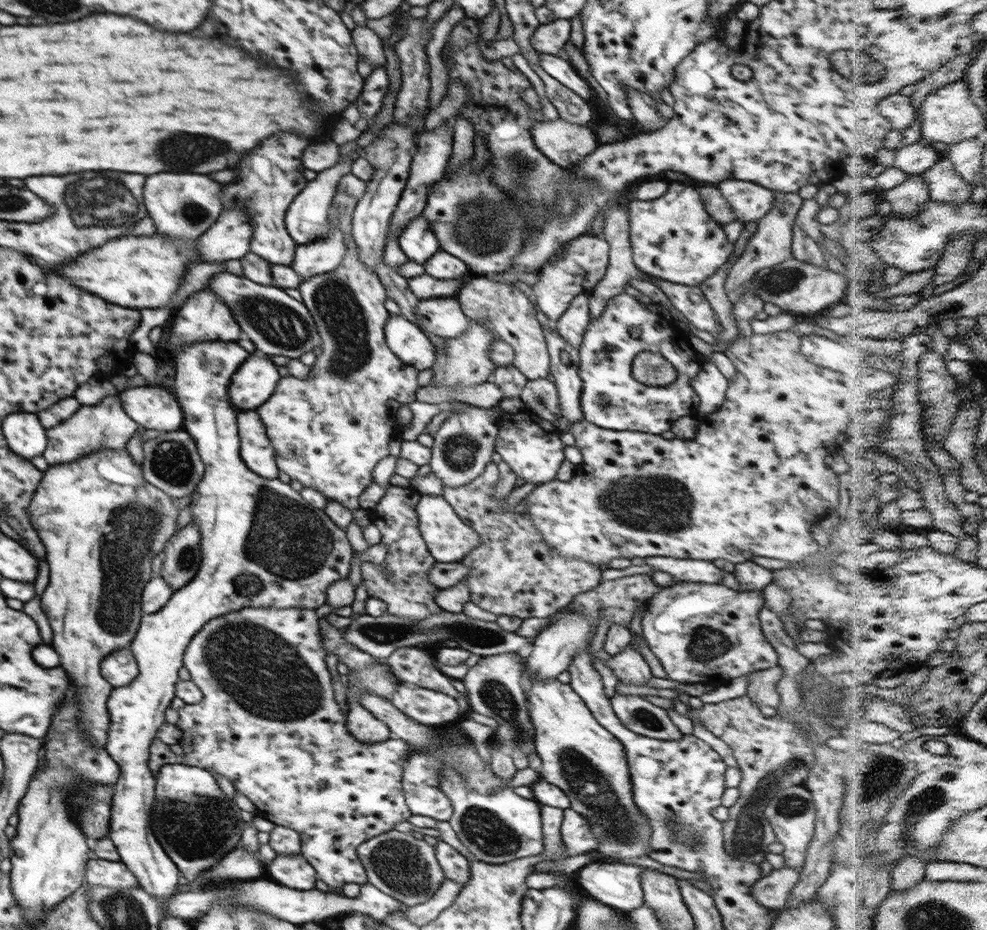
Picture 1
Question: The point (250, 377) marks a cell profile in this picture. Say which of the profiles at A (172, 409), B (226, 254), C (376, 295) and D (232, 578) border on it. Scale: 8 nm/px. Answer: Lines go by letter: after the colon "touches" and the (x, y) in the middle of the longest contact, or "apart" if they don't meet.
A: apart
B: apart
C: touches (271, 393)
D: touches (229, 383)

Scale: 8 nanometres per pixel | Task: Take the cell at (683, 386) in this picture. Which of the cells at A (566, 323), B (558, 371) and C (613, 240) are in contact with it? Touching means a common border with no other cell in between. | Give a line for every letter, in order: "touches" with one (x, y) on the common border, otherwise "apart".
A: touches (583, 333)
B: touches (581, 384)
C: touches (605, 305)

